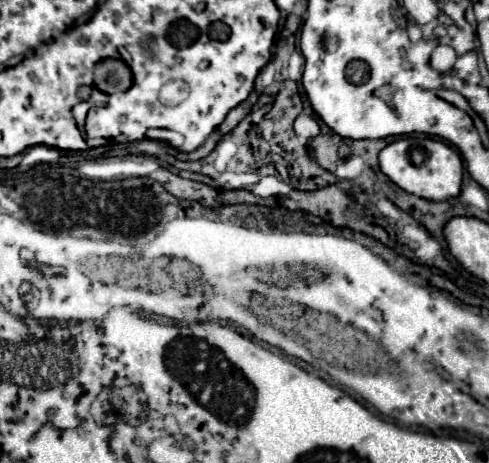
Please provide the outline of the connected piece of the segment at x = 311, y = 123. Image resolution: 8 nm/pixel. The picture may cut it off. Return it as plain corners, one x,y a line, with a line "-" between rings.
302,113
302,115
298,115
296,121
294,121
294,131
296,131
298,137
312,139
312,137
316,137
316,135
320,133
320,127
318,127
318,123
316,123
314,117

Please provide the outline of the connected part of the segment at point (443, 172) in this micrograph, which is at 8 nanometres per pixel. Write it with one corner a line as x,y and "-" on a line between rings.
408,137
386,145
380,151
380,169
400,189
428,201
448,201
460,195
462,173
464,173
462,157
454,147
438,139

